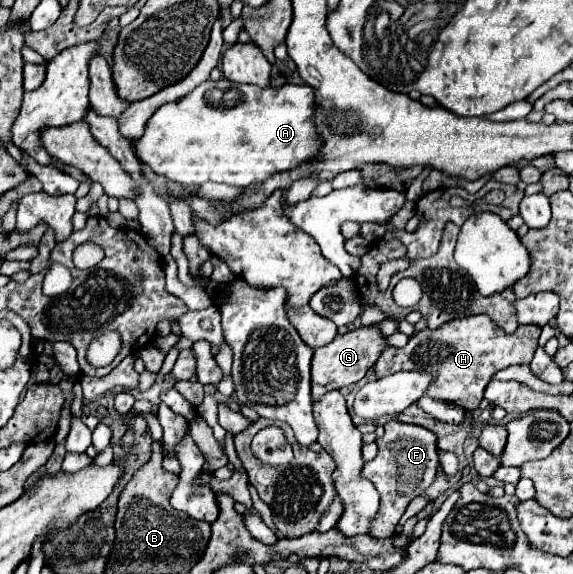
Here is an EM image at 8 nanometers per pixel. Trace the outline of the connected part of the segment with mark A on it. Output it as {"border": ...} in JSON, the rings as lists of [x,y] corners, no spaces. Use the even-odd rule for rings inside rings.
{"border":[[[223,78],[217,82],[207,80],[181,100],[163,104],[147,122],[143,138],[137,140],[135,154],[155,172],[165,174],[169,180],[189,188],[201,186],[207,180],[229,186],[251,186],[309,162],[321,150],[321,146],[323,140],[315,128],[315,90],[311,86],[283,84],[279,88],[259,88],[255,84],[235,84]],[[227,90],[237,90],[239,94],[239,102],[231,108],[227,108],[223,102],[223,94]]]}

